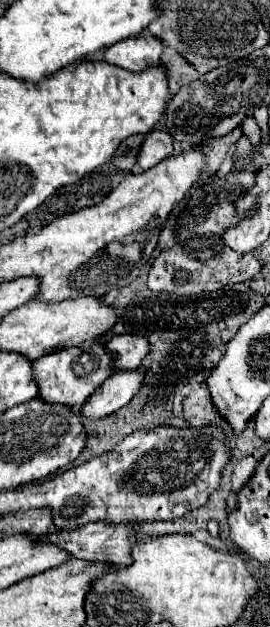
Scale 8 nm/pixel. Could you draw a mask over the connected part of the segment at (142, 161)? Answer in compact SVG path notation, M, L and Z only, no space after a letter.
M151 131L145 139L145 143L141 145L137 163L141 165L141 169L151 169L157 163L161 163L163 159L173 155L173 139L169 133L165 131Z

